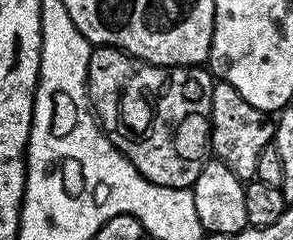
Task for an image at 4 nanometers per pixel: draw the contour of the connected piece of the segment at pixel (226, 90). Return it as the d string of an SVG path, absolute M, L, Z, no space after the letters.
M223 82L213 83L212 86L212 131L210 133L210 148L218 159L232 171L239 180L248 182L253 179L258 170L258 154L266 150L266 146L272 142L274 120L269 113L258 110L258 106L250 106L234 86Z

